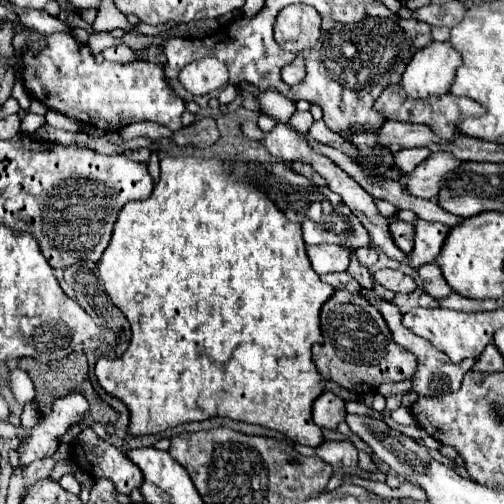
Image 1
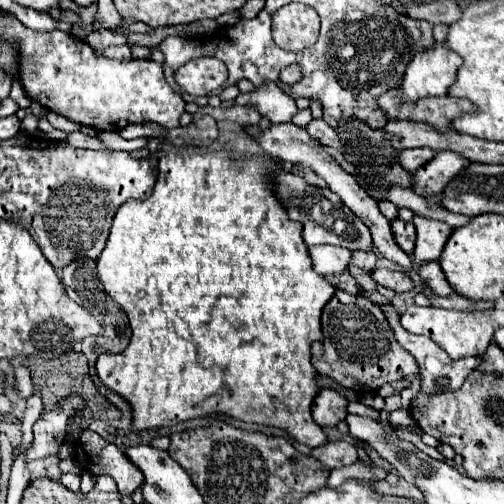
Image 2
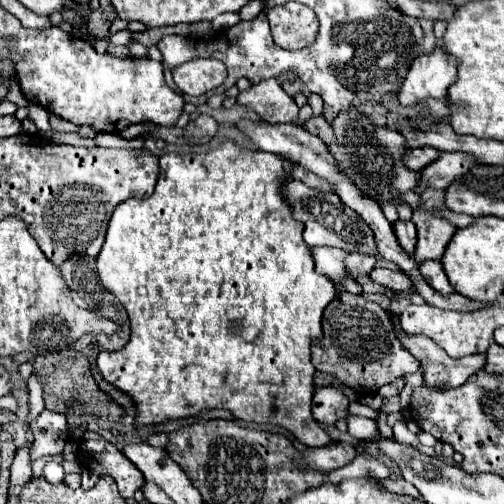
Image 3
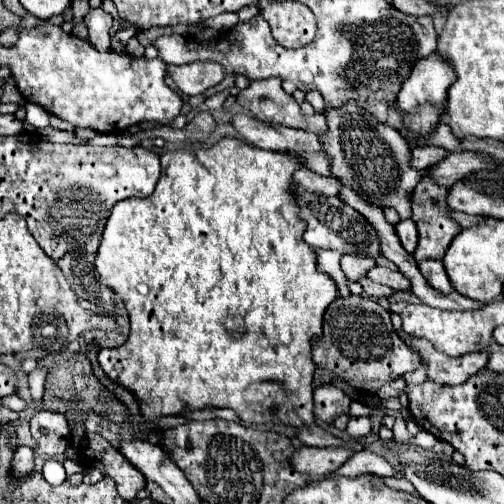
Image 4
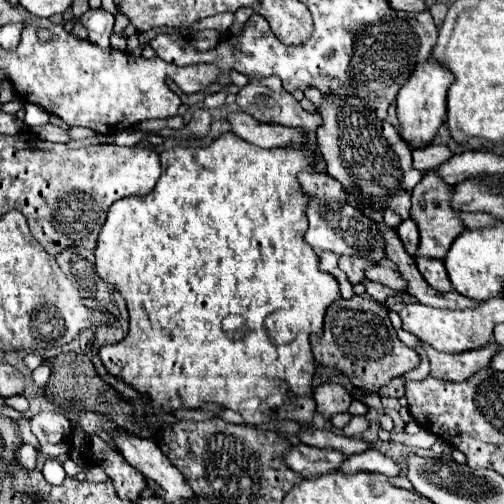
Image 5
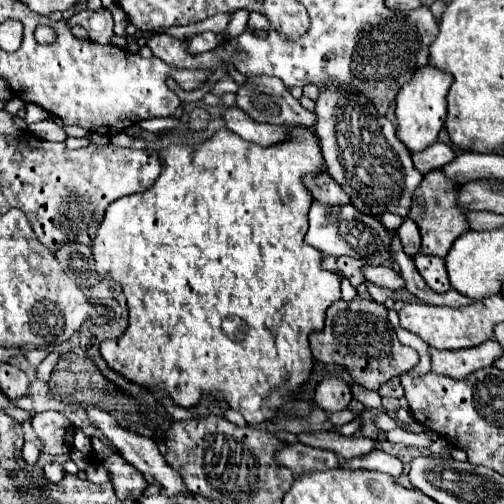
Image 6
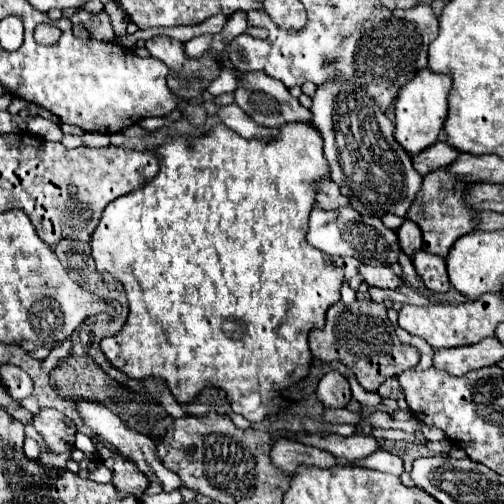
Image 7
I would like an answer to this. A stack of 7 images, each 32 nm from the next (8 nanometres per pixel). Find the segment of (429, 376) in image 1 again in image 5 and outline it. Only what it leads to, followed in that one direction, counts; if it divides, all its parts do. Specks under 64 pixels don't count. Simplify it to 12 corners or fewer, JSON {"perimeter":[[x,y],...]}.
{"perimeter":[[490,342],[458,354],[426,344],[432,376],[460,382],[498,354]]}

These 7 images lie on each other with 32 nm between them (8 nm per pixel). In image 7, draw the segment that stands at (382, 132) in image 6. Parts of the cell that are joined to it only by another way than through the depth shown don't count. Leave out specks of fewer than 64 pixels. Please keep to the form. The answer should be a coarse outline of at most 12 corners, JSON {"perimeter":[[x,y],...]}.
{"perimeter":[[352,80],[312,96],[330,178],[362,216],[406,216],[422,176]]}

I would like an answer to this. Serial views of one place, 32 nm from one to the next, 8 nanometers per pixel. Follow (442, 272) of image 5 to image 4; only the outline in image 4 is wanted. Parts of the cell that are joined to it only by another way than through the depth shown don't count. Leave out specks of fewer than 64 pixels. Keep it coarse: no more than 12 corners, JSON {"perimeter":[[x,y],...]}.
{"perimeter":[[420,260],[422,276],[434,290],[450,294],[450,284],[440,260]]}

